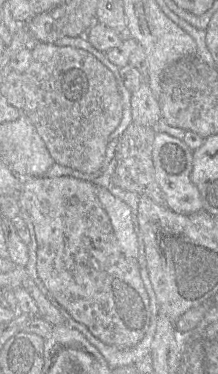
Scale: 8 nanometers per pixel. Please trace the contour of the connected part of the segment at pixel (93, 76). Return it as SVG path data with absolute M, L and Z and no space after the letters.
M35 43L32 61L23 74L24 104L22 113L28 117L56 164L86 174L100 171L105 162L111 135L118 128L123 104L115 75L93 54L72 46Z

